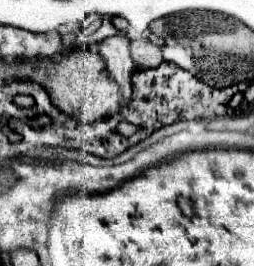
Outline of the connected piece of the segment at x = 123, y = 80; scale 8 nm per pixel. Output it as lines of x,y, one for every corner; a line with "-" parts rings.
111,36
99,44
99,54
105,60
109,76
121,88
121,106
127,106
131,100
131,74
135,68
129,56
129,40
125,36

